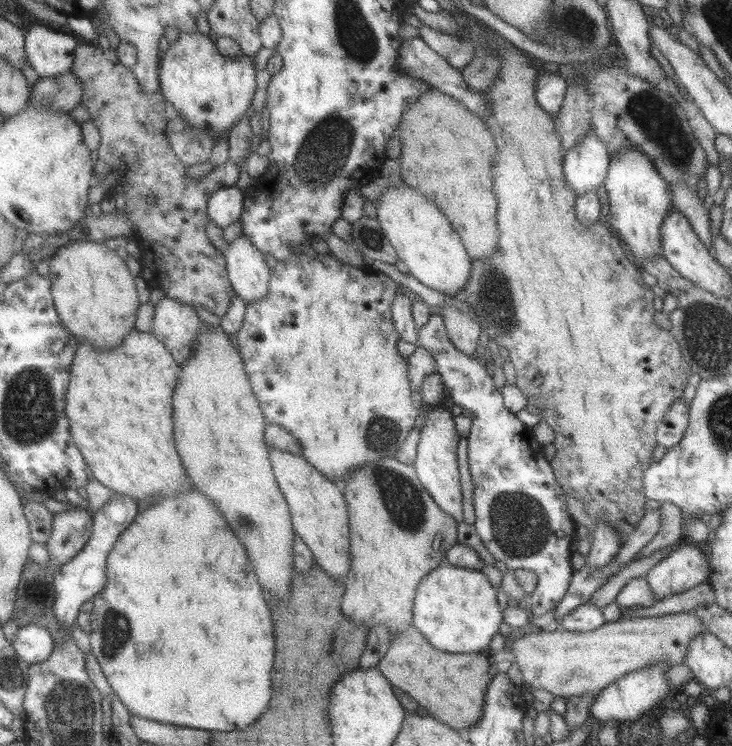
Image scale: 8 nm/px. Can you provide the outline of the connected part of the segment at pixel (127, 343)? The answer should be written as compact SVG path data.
M134 328L127 333L127 336L123 337L123 341L119 345L109 349L95 350L89 342L77 342L73 360L71 365L69 365L69 372L69 386L67 386L67 392L65 392L65 416L69 420L71 440L92 472L92 478L98 480L105 488L112 490L112 493L127 496L136 502L147 497L153 497L153 502L155 502L155 500L161 498L161 492L165 496L165 494L173 494L173 492L181 490L181 484L185 482L185 472L183 472L181 460L179 460L179 456L175 452L173 436L171 436L171 412L173 412L171 395L173 395L175 383L177 383L180 366L177 361L173 360L171 353L164 347L164 344L159 342L152 333L140 332Z

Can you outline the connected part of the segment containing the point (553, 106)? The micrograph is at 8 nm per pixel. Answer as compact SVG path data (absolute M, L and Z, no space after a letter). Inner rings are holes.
M562 73L539 74L535 84L535 101L537 105L555 115L561 108L568 82Z

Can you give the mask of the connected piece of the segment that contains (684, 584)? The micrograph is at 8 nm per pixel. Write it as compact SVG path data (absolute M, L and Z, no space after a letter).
M683 539L677 550L647 572L646 582L653 596L663 598L706 583L710 574L706 554L705 548L687 544Z

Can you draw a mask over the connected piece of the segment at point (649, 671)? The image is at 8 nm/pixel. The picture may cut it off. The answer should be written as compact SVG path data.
M667 663L647 665L647 667L629 672L629 674L609 683L607 687L599 691L599 694L595 696L595 700L589 706L589 716L587 716L586 722L600 727L606 721L628 720L629 722L635 722L635 720L639 720L643 714L651 712L653 708L660 706L659 704L667 698L669 685L667 685L667 679L663 675L667 668L669 668Z

